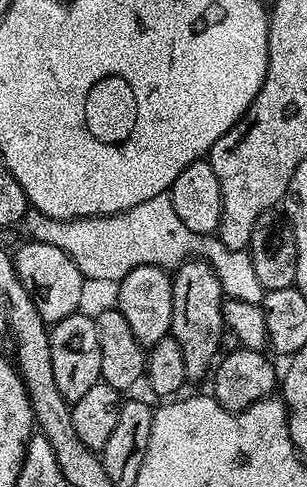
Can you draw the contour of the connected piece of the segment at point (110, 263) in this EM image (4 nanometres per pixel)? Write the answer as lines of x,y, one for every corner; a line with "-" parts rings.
168,193
150,197
150,201
142,201
142,205
134,205
134,209
126,209
122,213
91,215
85,219
55,219
30,209
24,215
22,230
29,240
62,249
88,281
119,281
130,273
130,269
138,269
138,265
175,269
197,255
214,269
227,298
258,304
264,302
265,289
262,281
258,281
258,273
254,273
251,254
226,249
219,237
201,237
190,233
190,229
186,229
178,218
172,196

